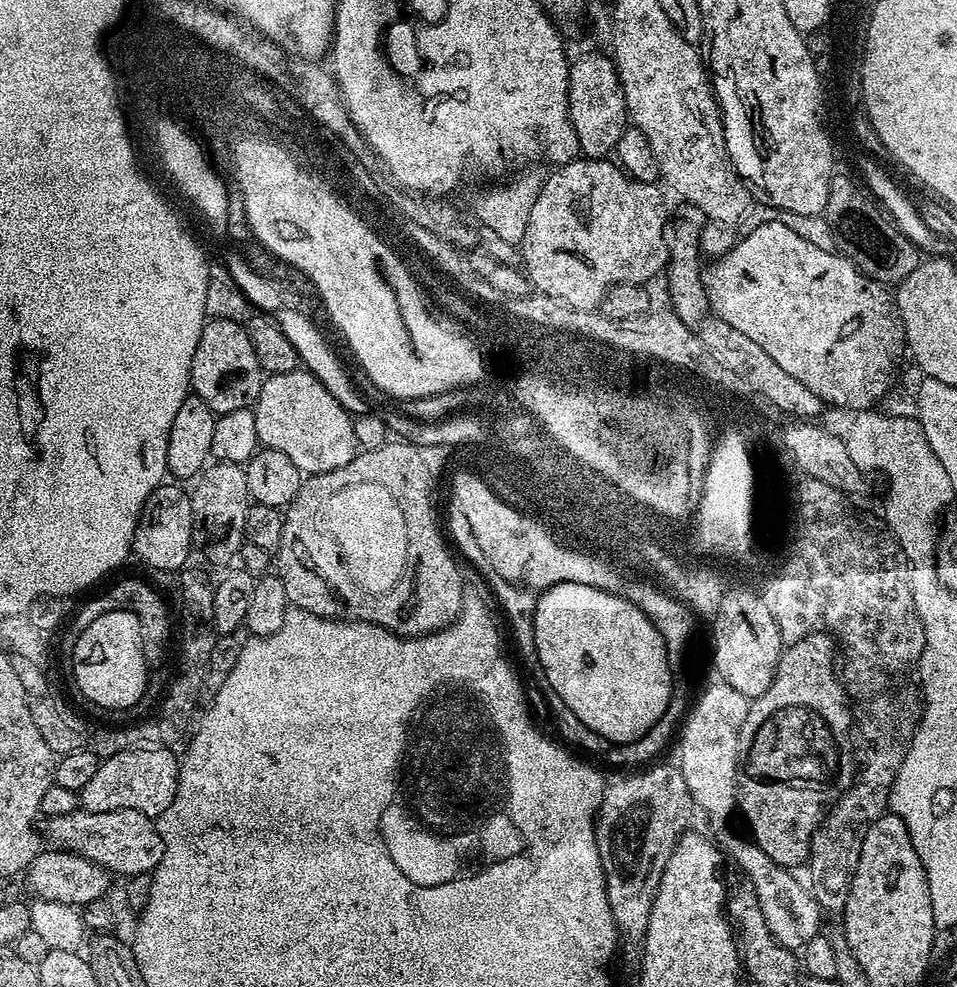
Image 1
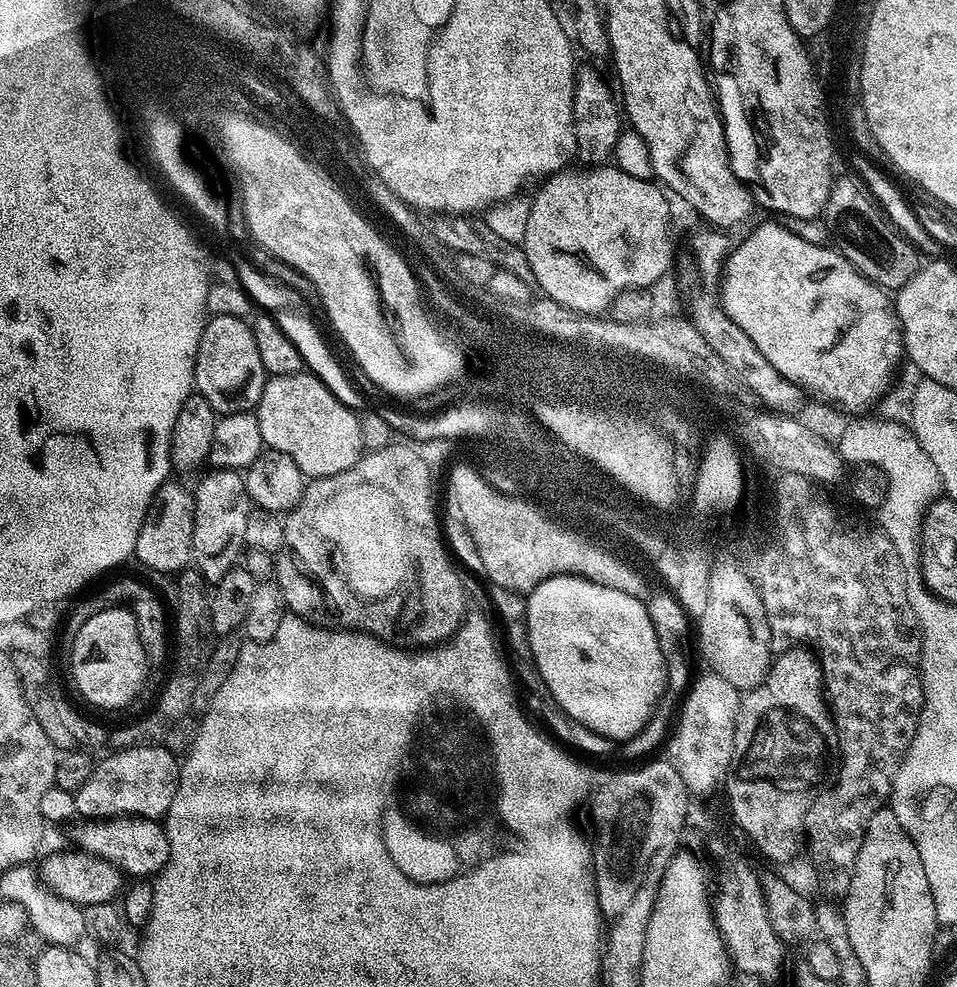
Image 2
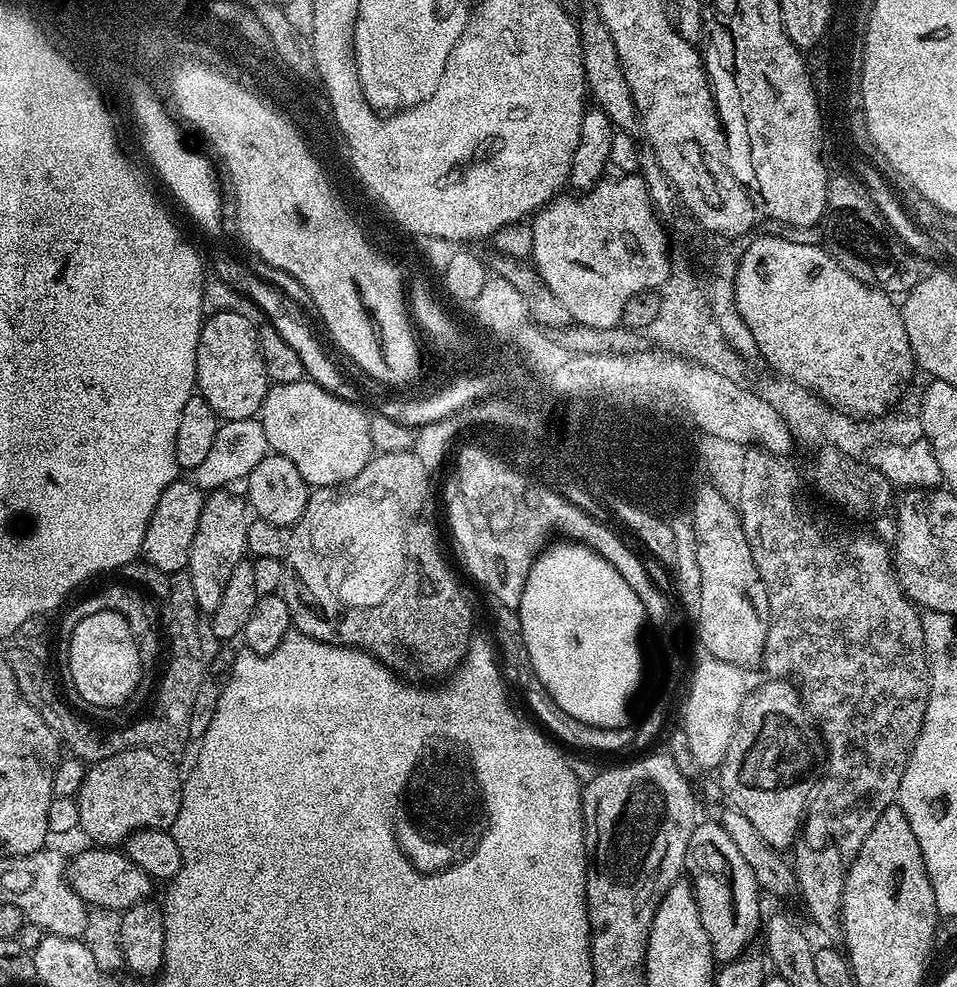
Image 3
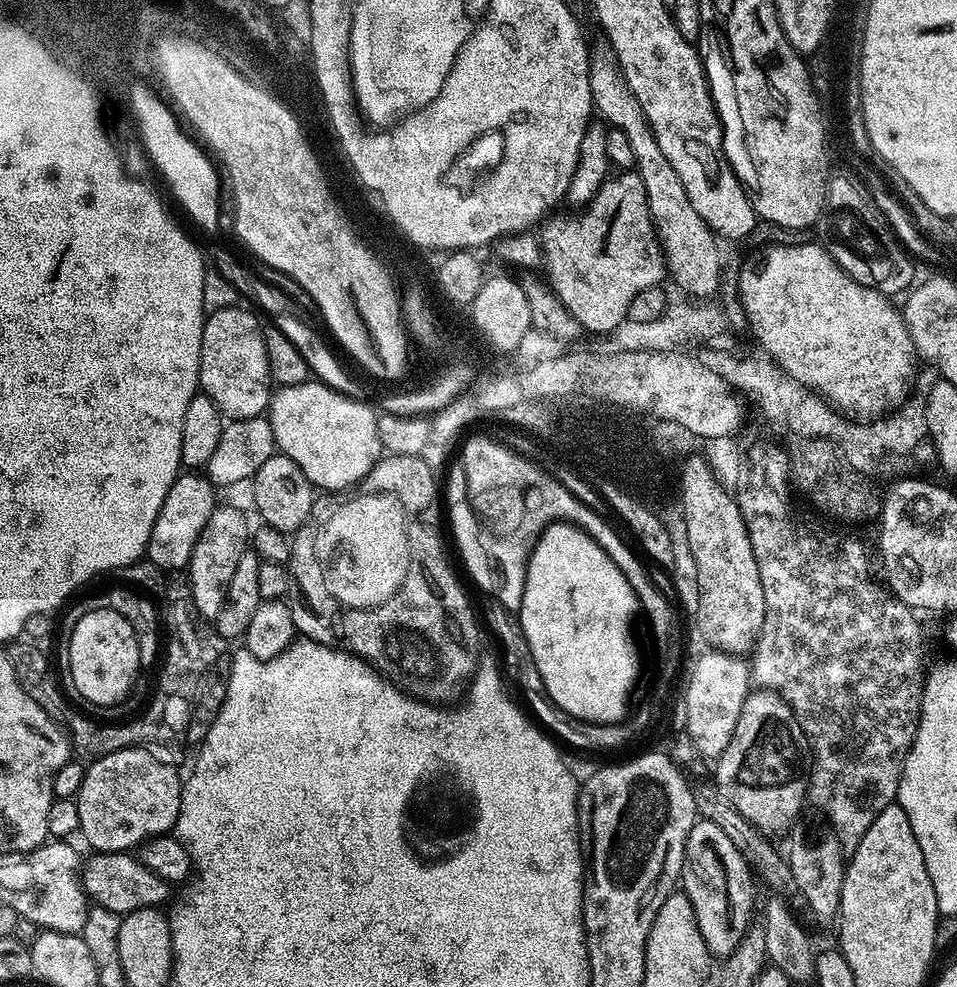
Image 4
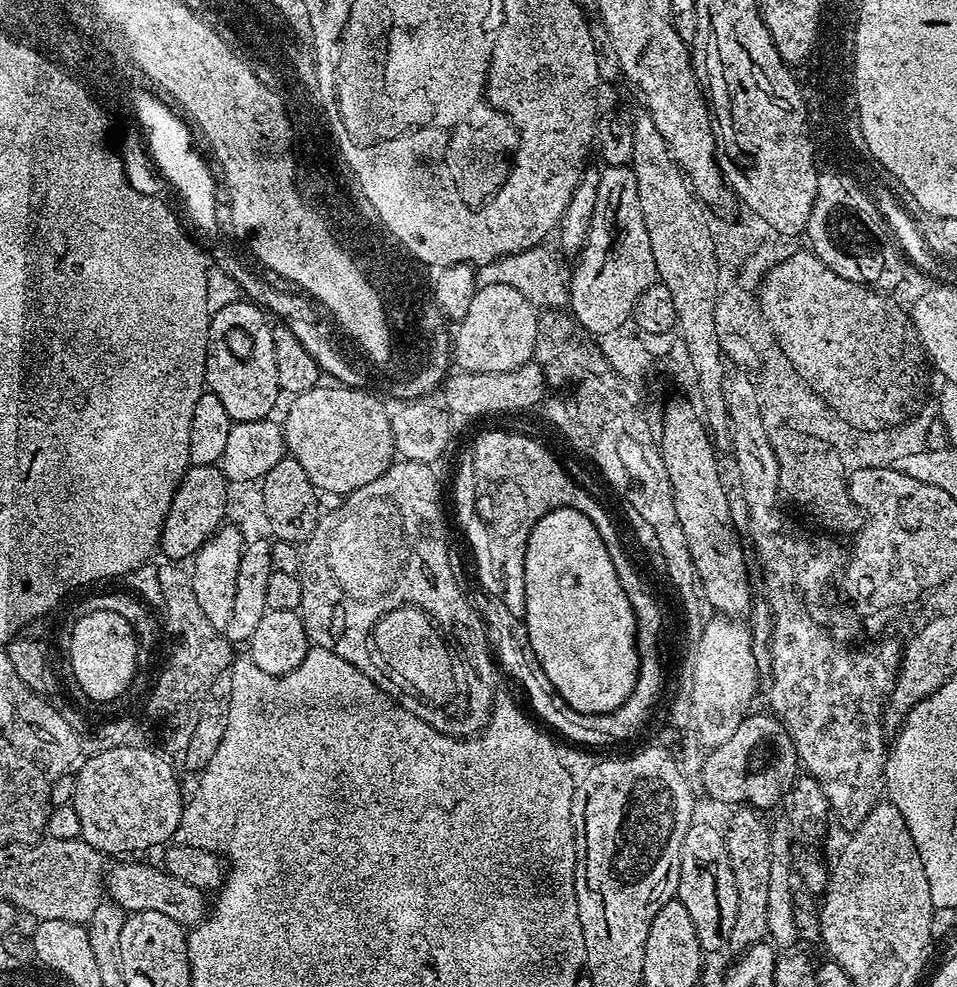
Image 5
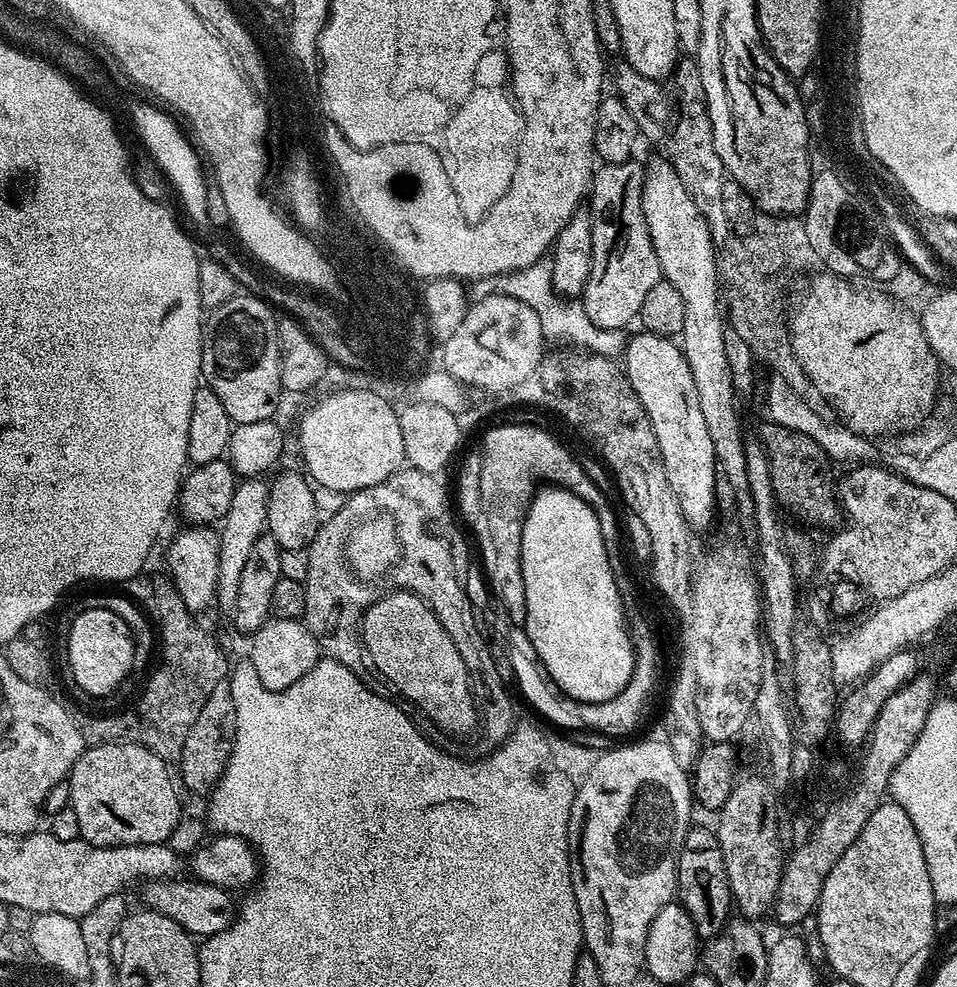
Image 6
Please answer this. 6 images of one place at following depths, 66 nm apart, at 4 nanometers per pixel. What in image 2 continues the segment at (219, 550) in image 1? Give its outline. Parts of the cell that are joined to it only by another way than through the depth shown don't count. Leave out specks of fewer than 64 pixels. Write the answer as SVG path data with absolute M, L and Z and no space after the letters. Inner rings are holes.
M215 469L204 477L197 488L194 488L195 522L192 535L192 562L196 570L203 577L205 583L214 586L225 577L232 567L237 565L239 554L245 547L246 518L249 516L252 503L245 488L243 475L235 469Z

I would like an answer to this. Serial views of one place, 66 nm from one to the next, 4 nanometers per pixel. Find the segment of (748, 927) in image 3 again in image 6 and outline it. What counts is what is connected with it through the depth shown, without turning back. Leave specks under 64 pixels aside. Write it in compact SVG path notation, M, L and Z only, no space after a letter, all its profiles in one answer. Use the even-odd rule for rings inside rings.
M689 827L684 845L680 848L680 859L676 862L676 887L679 903L690 914L697 937L707 942L720 935L720 931L733 915L734 905L716 833L711 827L696 827Z

